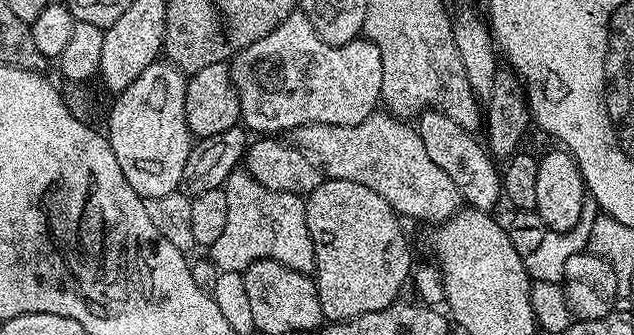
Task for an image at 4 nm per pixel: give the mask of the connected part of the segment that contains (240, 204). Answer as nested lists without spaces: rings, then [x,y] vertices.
[[[239,169],[234,171],[226,178],[226,186],[224,188],[228,197],[228,218],[224,224],[224,230],[220,233],[220,238],[208,248],[208,258],[218,266],[219,271],[240,271],[246,270],[248,265],[252,265],[261,259],[271,259],[280,265],[288,265],[288,269],[296,269],[300,273],[308,276],[314,274],[314,262],[316,261],[316,253],[312,245],[312,237],[308,233],[308,217],[306,216],[306,200],[303,196],[293,195],[292,193],[276,193],[276,189],[264,189],[264,185],[260,185],[260,181],[256,181],[256,177],[252,177],[249,171]]]

